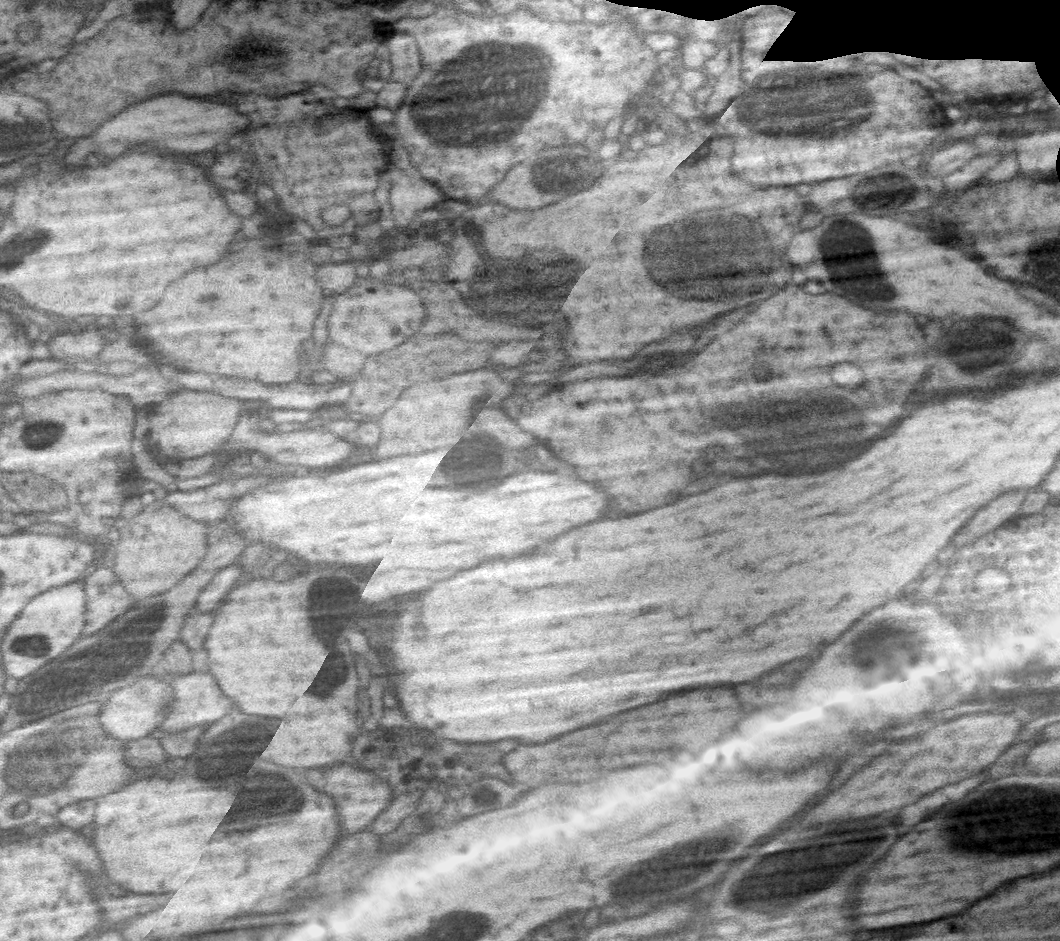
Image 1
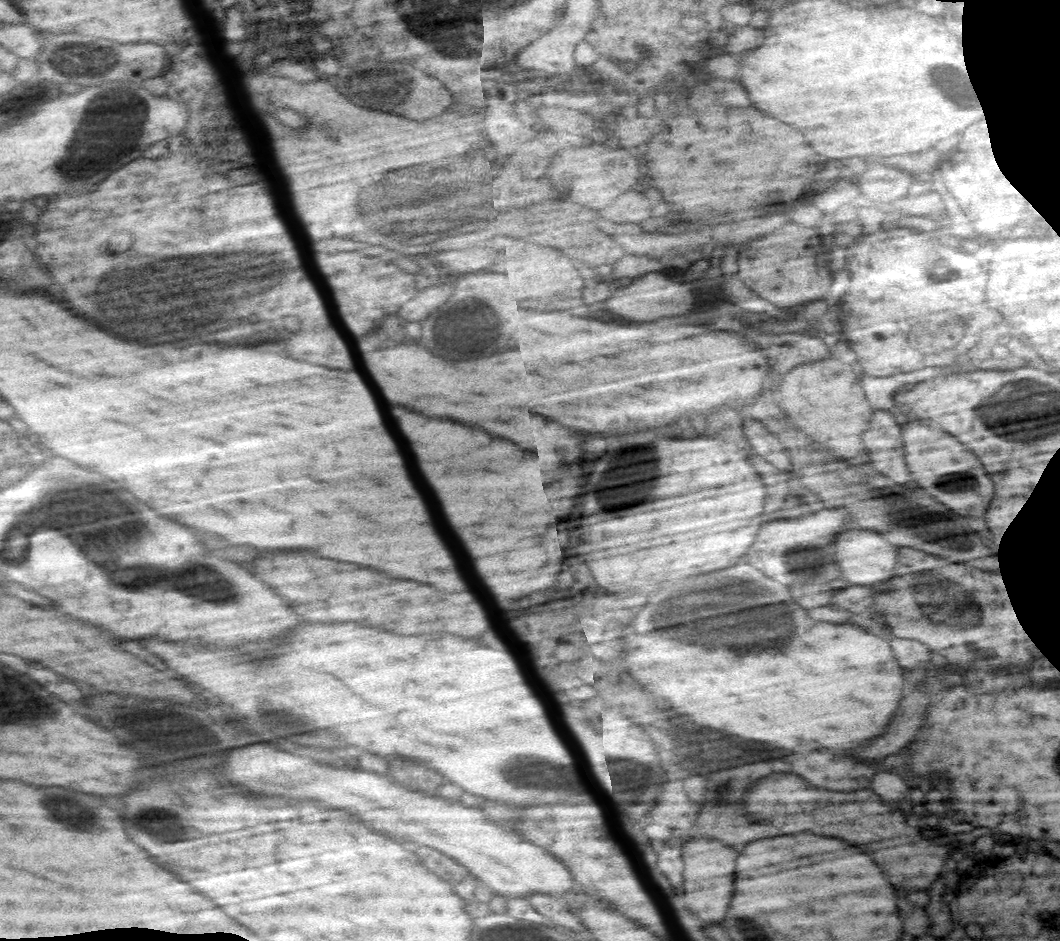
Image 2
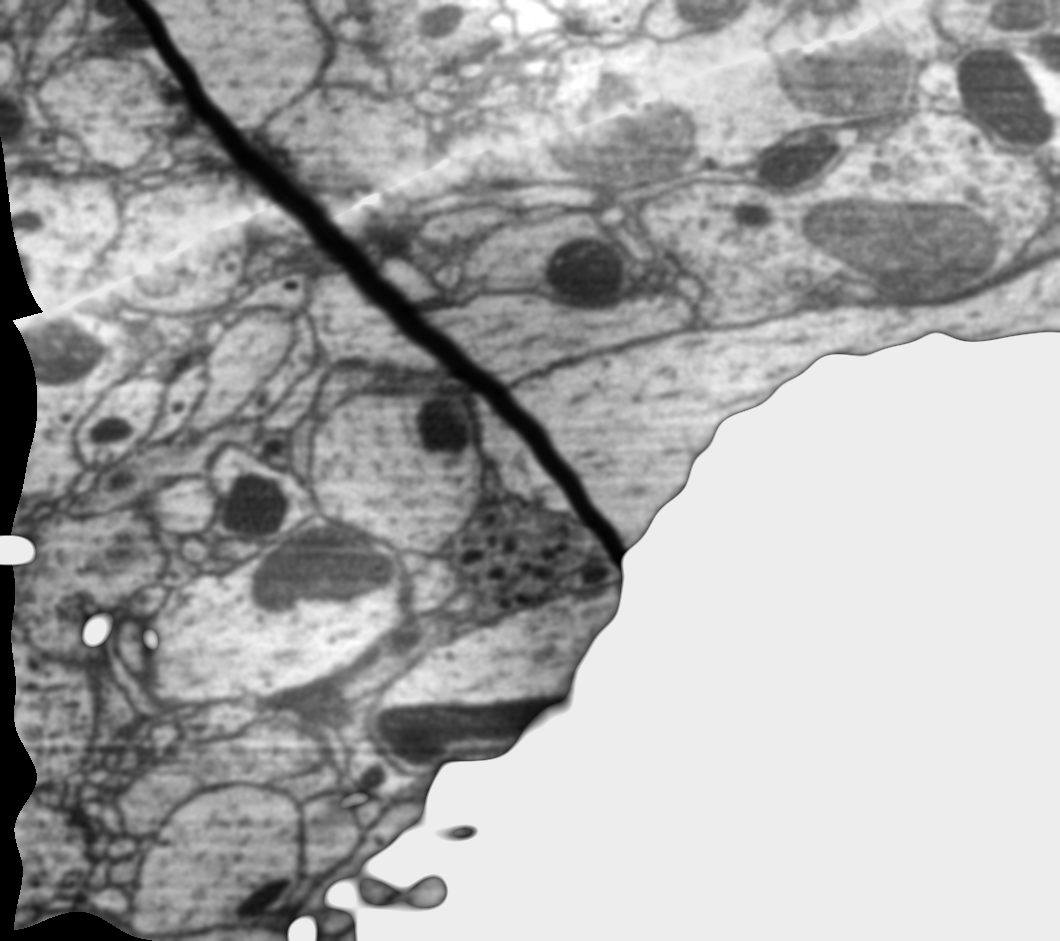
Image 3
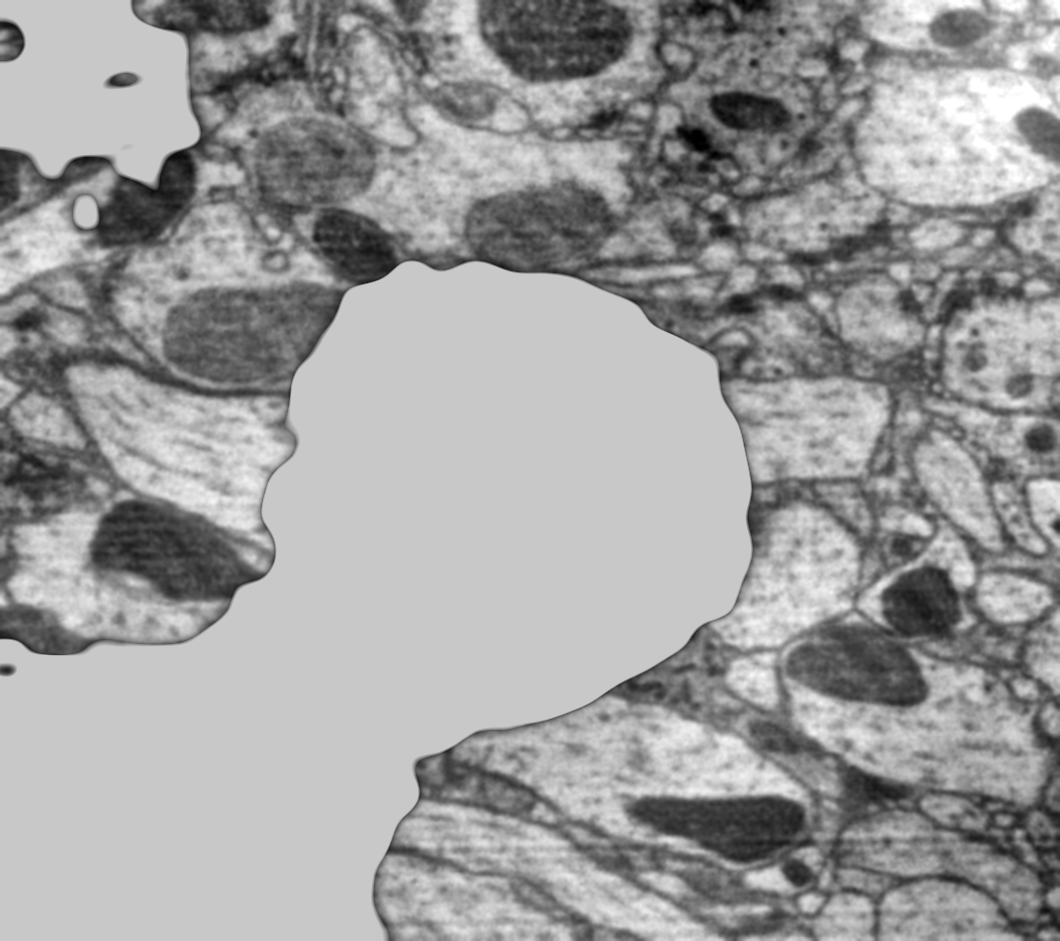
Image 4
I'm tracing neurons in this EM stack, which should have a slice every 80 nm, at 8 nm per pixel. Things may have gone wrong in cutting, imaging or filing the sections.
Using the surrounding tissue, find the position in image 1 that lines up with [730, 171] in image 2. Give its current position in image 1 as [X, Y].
[238, 327]

